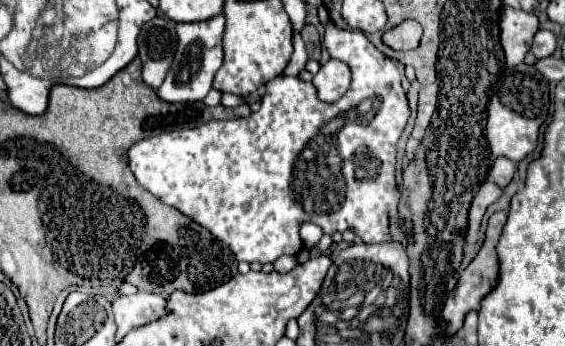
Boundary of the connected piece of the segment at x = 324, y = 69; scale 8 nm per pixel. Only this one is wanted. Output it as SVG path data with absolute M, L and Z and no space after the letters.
M331 58L315 74L313 84L315 84L317 94L319 94L319 98L323 102L335 102L349 88L349 84L351 84L351 70L349 70L349 66L345 66L345 62L337 62L337 58Z

